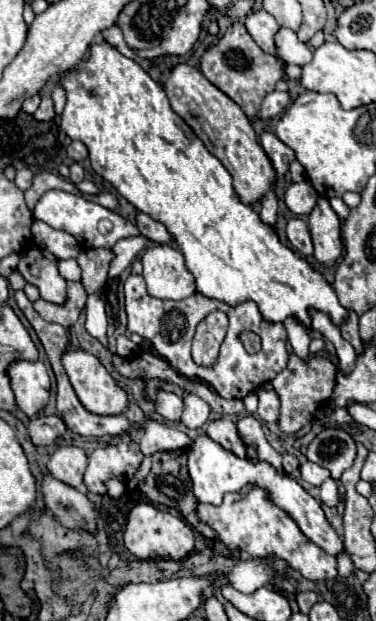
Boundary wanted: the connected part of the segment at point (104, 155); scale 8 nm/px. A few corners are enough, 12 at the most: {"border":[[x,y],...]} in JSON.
{"border":[[108,42],[62,130],[166,224],[196,288],[266,320],[348,316]]}

